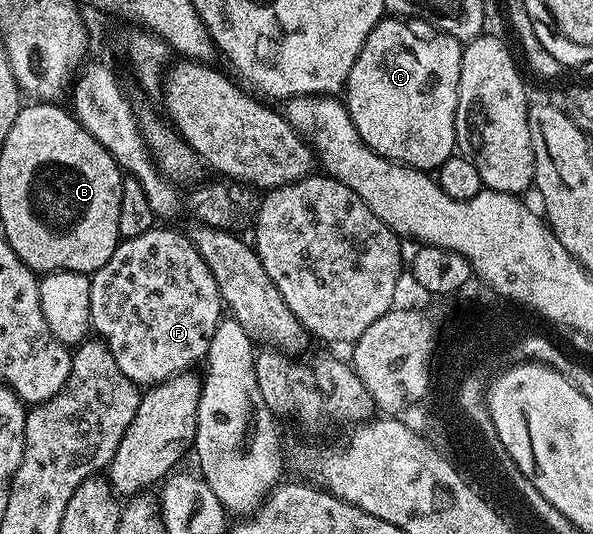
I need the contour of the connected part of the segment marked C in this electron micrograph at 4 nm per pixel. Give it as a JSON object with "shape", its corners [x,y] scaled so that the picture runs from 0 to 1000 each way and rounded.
{"shape":[[[648,32],[627,54],[627,62],[621,62],[621,69],[607,92],[607,107],[600,107],[600,122],[594,122],[594,137],[587,137],[587,144],[583,146],[580,191],[585,212],[594,219],[594,227],[600,234],[600,249],[607,249],[607,257],[634,287],[641,287],[649,298],[666,305],[681,305],[688,313],[698,313],[703,320],[732,324],[769,283],[769,270],[766,266],[766,221],[769,219],[769,182],[772,180],[772,161],[776,159],[776,114],[779,112],[781,82],[774,81],[757,62],[732,62],[739,66],[728,67],[727,73],[717,73],[715,67],[703,66],[685,43],[690,41],[680,39],[671,32]]]}

